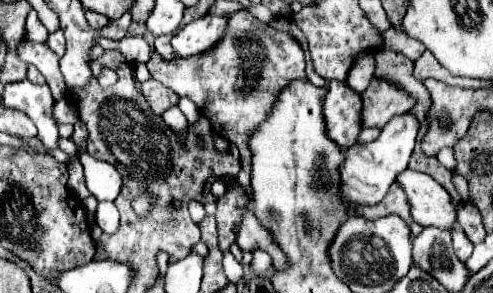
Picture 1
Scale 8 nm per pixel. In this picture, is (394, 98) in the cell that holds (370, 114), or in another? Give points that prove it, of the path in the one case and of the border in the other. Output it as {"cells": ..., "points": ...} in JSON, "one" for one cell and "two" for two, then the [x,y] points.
{"cells":"one","points":[[376,107]]}

